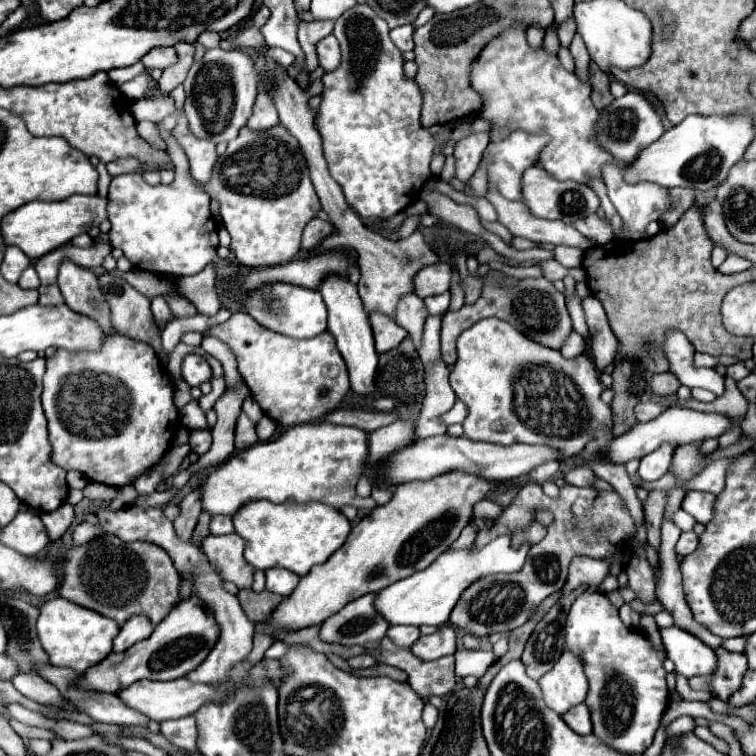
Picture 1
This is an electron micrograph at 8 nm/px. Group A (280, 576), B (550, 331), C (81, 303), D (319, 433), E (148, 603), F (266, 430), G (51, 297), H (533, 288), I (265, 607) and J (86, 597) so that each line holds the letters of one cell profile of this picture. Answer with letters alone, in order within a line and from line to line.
A
B H
C
D
E J
F
G
I

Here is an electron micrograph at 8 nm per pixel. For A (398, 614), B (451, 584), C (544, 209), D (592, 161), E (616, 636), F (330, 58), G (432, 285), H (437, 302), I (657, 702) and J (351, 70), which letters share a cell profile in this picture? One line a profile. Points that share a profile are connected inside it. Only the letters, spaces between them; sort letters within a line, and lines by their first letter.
A B
C
D
E I
F
G
H
J

